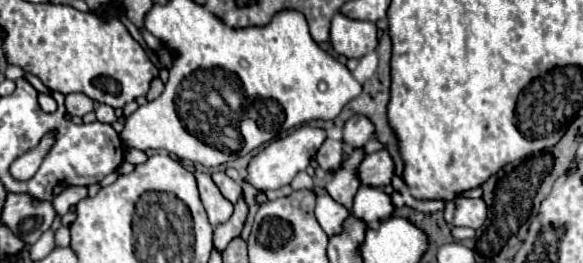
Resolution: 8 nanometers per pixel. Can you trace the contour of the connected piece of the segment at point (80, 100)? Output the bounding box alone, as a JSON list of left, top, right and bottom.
[65,93,95,117]

